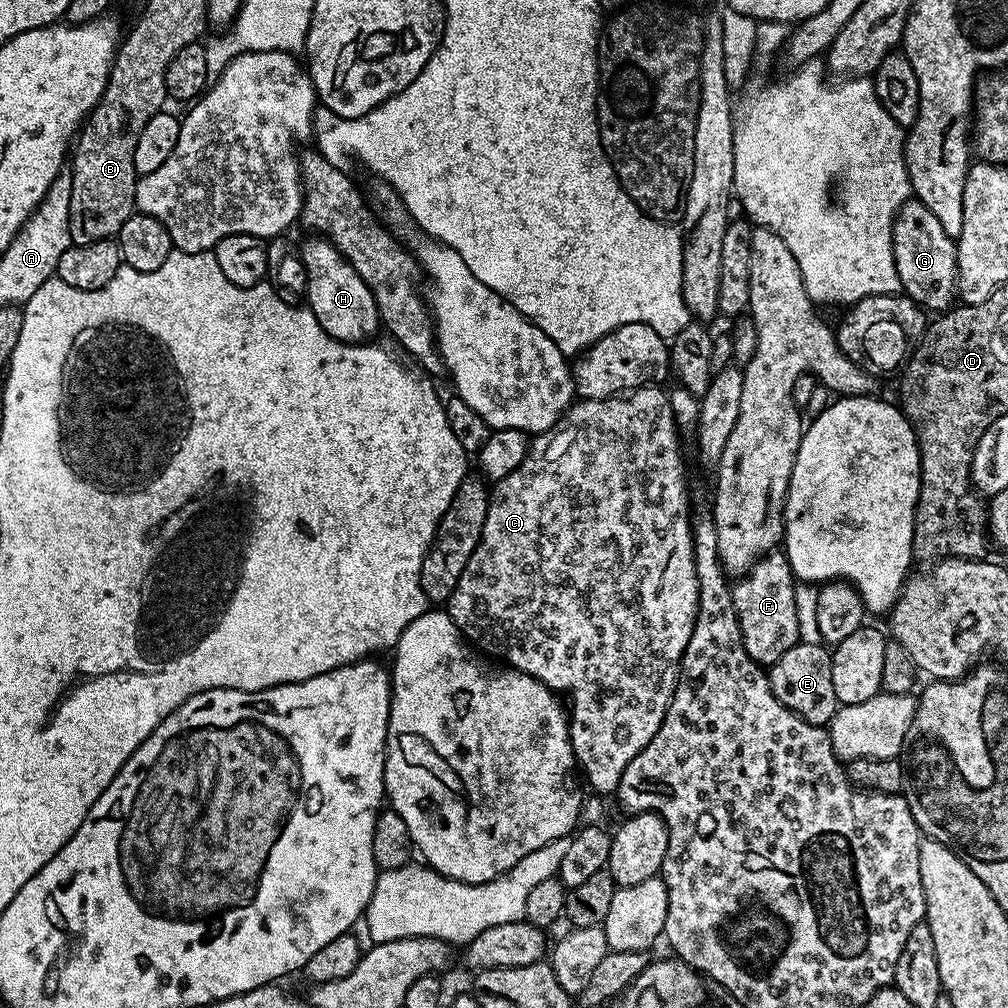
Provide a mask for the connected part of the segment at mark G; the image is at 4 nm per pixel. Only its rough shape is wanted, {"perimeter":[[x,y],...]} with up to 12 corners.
{"perimeter":[[921,200],[892,223],[903,295],[953,307],[956,241]]}

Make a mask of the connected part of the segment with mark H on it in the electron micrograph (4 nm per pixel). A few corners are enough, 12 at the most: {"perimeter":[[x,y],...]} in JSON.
{"perimeter":[[329,240],[299,245],[306,307],[343,344],[381,331],[370,286]]}

